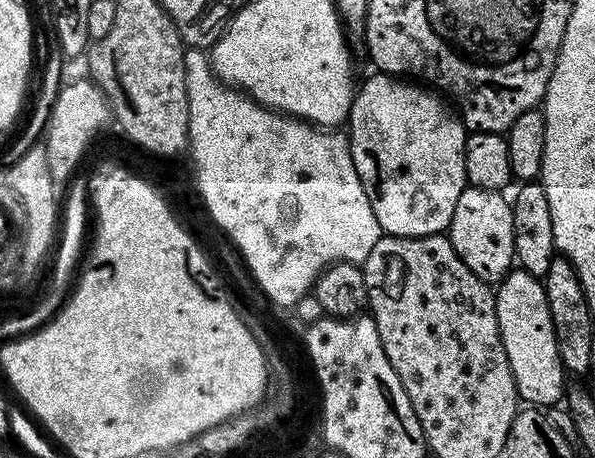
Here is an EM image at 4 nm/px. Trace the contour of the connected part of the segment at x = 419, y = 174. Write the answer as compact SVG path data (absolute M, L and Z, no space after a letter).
M373 73L362 87L360 84L356 88L347 120L351 161L355 161L355 173L359 173L359 181L371 201L371 209L375 209L375 217L384 234L436 235L444 232L455 213L459 193L465 191L467 128L440 101L432 90L384 73Z

